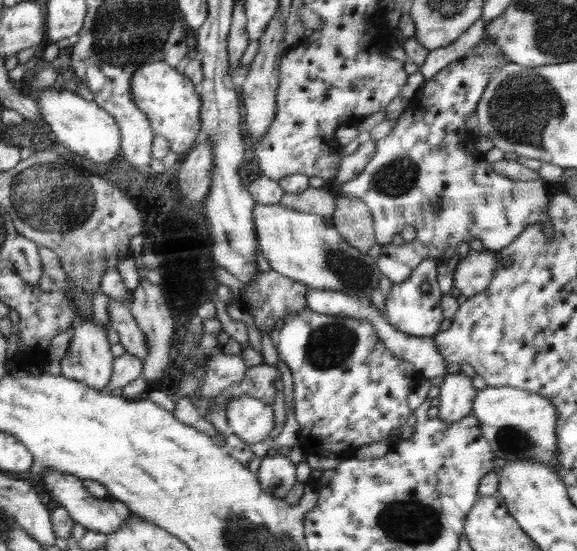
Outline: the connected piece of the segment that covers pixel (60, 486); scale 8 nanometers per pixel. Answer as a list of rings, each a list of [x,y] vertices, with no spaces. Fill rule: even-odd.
[[[49,468],[48,471],[42,471],[41,477],[45,479],[45,489],[51,499],[65,507],[75,523],[81,523],[87,530],[95,530],[109,535],[117,532],[121,524],[125,523],[132,511],[123,502],[116,501],[110,497],[97,499],[89,494],[88,489],[84,486],[84,481],[75,475],[54,471]]]

